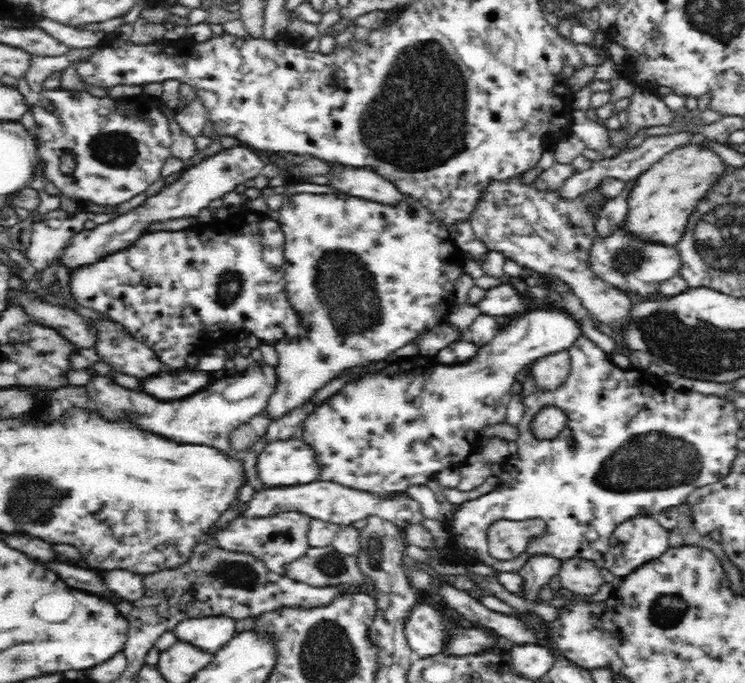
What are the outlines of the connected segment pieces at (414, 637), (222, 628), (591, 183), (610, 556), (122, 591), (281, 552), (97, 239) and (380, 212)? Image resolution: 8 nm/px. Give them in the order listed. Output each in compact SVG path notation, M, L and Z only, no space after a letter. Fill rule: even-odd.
M415 602L411 605L408 616L403 622L403 635L406 637L408 646L416 658L426 657L431 654L445 653L441 650L445 626L450 619L443 613L438 612L431 605Z
M208 615L178 621L171 630L178 641L215 653L235 634L235 620L220 615Z
M680 132L680 134L668 134L668 136L651 136L648 137L636 147L624 148L624 151L620 151L613 157L602 158L597 161L592 161L590 168L582 170L582 172L574 173L570 178L567 178L561 188L562 196L566 198L574 198L580 196L581 192L584 192L588 188L594 187L596 184L600 184L603 178L612 177L618 180L627 181L640 176L646 169L651 167L651 164L658 162L660 158L664 157L668 151L681 147L686 144L701 145L701 140L706 137L700 133Z
M642 513L628 520L623 520L610 535L610 548L603 556L604 568L616 576L625 577L635 568L638 568L638 565L644 564L647 560L666 552L669 547L668 535L669 531L660 526L654 520L653 515Z
M110 569L101 572L104 585L116 591L122 600L134 602L144 596L145 575L124 569Z
M287 510L271 514L267 517L236 517L222 532L216 534L216 546L232 551L245 552L255 556L274 574L288 577L288 569L292 562L306 554L311 547L308 542L308 530L313 518L302 511Z
M241 144L233 148L222 149L214 156L209 156L196 166L185 170L172 184L162 187L157 194L146 198L140 206L114 216L112 220L98 224L95 228L84 228L76 232L68 244L61 248L56 260L52 262L52 268L64 266L68 270L78 271L83 267L99 262L105 256L120 252L136 243L148 228L156 222L166 220L182 220L182 218L194 218L202 209L206 209L214 198L221 199L224 194L234 190L234 186L242 184L248 178L254 178L261 174L264 162L262 158Z
M310 192L294 193L284 195L282 205L278 210L278 225L284 236L284 279L285 292L287 293L289 303L298 315L299 324L303 331L292 340L278 340L272 346L277 352L278 362L276 372L278 377L278 386L276 392L268 399L263 414L275 421L286 416L288 412L295 408L302 407L307 400L322 388L327 382L337 378L341 370L350 368L350 366L360 366L372 361L380 361L387 358L388 355L403 348L418 336L416 332L434 328L436 324L444 322L445 316L453 306L455 297L452 296L454 283L463 274L463 265L466 257L463 256L460 248L455 244L450 235L447 225L439 220L418 198L404 195L398 204L387 204L374 200L367 200L360 196L351 196L350 194L337 192L324 192L324 194L310 194Z

